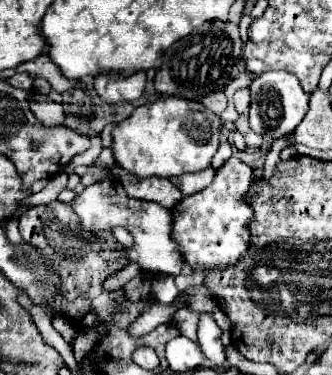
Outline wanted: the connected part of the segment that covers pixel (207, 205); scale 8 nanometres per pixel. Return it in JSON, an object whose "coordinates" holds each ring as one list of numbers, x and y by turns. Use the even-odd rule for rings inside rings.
{"coordinates":[[231,158,217,170,213,182,205,190,183,198,173,208,173,238,179,242,183,258,193,270,209,272,213,268,227,268,247,252,251,236,247,234,247,222,251,220,253,210,243,202,243,196,251,182,251,168,237,158]]}

